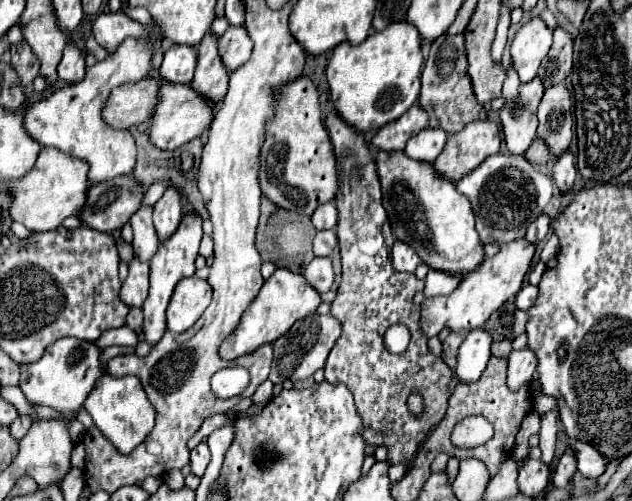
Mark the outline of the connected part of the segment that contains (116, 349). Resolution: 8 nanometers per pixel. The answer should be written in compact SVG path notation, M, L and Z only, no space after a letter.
M111 346L106 349L104 349L104 352L101 356L101 363L103 363L104 366L106 366L107 362L116 356L119 356L120 354L134 354L134 348L133 347L122 347L122 346Z

